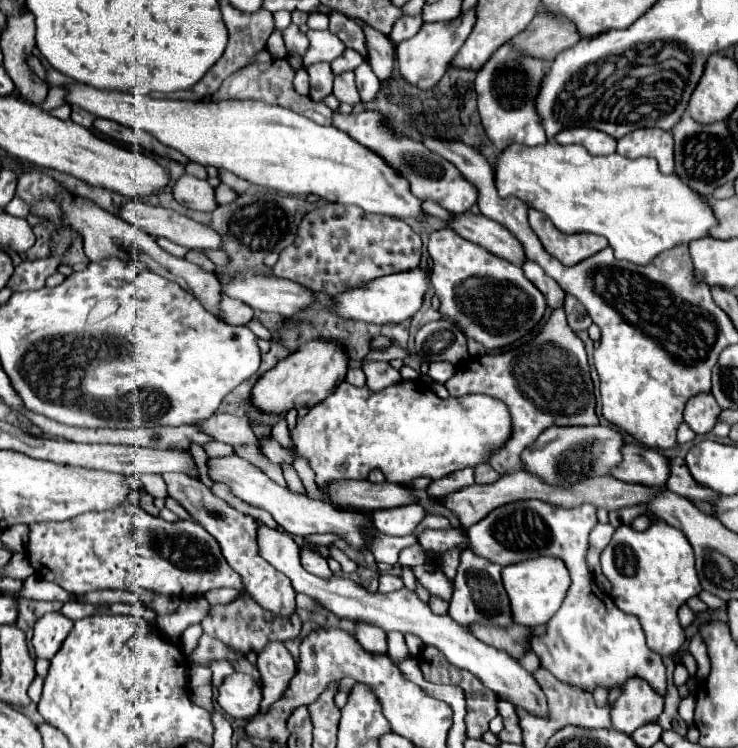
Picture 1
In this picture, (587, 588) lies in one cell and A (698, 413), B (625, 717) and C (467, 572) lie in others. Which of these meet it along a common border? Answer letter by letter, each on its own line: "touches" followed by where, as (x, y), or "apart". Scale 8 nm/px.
A: apart
B: touches (646, 684)
C: touches (486, 558)

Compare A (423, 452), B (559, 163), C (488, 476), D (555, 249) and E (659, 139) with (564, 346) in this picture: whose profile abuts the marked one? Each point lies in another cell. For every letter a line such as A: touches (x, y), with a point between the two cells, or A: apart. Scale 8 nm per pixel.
A: touches (502, 404)
B: apart
C: touches (494, 469)
D: apart
E: apart

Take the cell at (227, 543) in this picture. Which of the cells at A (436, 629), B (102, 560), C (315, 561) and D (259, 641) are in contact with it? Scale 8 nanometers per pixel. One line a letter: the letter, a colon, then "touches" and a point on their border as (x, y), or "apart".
A: touches (271, 563)
B: touches (221, 553)
C: apart
D: touches (268, 609)

